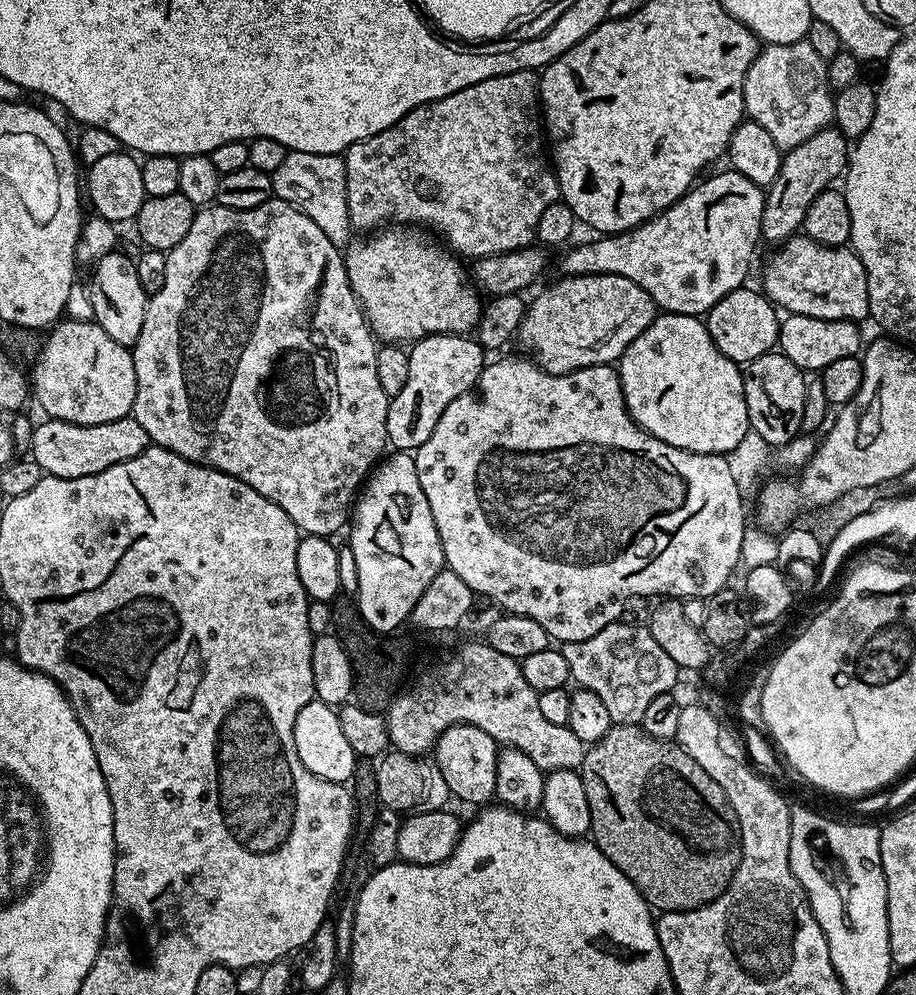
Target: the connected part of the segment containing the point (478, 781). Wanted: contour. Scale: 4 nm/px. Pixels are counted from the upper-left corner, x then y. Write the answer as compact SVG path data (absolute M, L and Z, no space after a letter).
M455 724L440 735L434 749L435 771L440 772L449 787L451 795L468 804L484 806L496 794L496 779L498 778L498 754L500 748L486 730L478 730L478 726Z

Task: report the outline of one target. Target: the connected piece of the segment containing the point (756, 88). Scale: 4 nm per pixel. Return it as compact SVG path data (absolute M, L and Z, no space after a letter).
M807 39L790 45L769 44L756 53L754 62L748 67L744 79L744 110L747 119L758 122L770 133L770 138L781 148L787 150L806 142L814 134L829 127L834 120L834 89L828 82L828 65L808 44Z

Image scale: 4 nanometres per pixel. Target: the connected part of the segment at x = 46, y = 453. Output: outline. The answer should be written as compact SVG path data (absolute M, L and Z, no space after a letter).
M130 414L114 422L102 422L94 426L51 418L41 421L32 432L30 458L54 478L86 478L86 474L102 474L102 470L110 470L110 466L118 466L118 462L138 458L138 454L150 446L146 430L142 430L142 425Z

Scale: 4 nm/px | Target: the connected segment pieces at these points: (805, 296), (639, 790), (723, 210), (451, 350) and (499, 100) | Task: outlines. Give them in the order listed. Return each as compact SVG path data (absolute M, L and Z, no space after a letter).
M797 234L773 252L776 253L764 268L762 291L777 309L794 316L823 320L864 322L869 319L866 270L851 247L831 248Z
M613 724L612 729L598 743L585 751L584 761L580 763L578 771L582 786L586 786L586 802L590 802L591 839L600 847L602 854L606 854L606 858L610 858L610 862L614 862L614 866L618 866L618 870L622 870L622 874L634 882L649 908L657 913L685 912L700 908L724 893L740 864L740 823L736 821L736 811L730 806L722 786L718 786L718 782L714 782L714 778L710 778L710 774L706 774L706 770L702 770L702 766L690 758L690 754L686 754L681 744L677 744L675 739L652 737L644 732L640 724Z
M725 170L717 176L712 176L709 180L701 179L699 183L688 189L688 193L678 201L677 204L671 204L660 215L655 216L652 220L647 220L644 224L639 224L637 228L631 232L614 232L611 234L601 235L599 238L592 238L589 244L580 244L577 248L569 247L564 257L560 260L561 277L566 276L589 276L590 274L618 274L622 278L630 278L630 282L638 282L638 286L642 286L642 290L646 290L646 294L650 294L650 298L656 304L657 309L661 313L673 312L674 314L682 314L683 316L703 317L712 307L718 303L726 294L730 294L735 288L741 287L745 283L744 280L748 276L748 271L752 268L752 255L756 252L756 243L761 243L762 237L762 210L764 209L765 189L759 184L750 182L750 178L742 178L742 174Z
M439 332L433 336L423 336L411 345L410 378L406 386L388 401L386 430L388 444L396 450L415 450L434 434L442 410L462 394L466 394L478 382L486 363L486 349L480 341L468 334Z
M518 70L514 74L484 78L482 82L474 82L474 86L466 86L446 98L438 98L429 104L422 104L407 112L396 124L389 124L386 130L373 132L370 138L350 145L348 151L343 153L346 166L346 206L349 225L360 234L368 234L385 226L433 228L437 232L435 235L461 258L493 256L529 247L536 240L538 221L541 220L542 213L546 211L546 206L561 199L560 184L556 180L556 173L550 163L549 153L546 151L546 136L542 131L541 112L540 82L537 73L533 70Z

